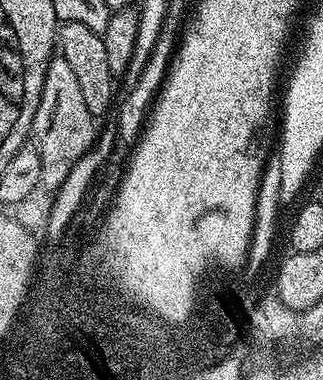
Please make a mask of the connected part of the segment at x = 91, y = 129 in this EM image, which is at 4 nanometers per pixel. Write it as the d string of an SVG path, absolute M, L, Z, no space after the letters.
M53 55L46 66L46 74L42 82L42 94L32 119L31 135L38 154L42 158L41 185L53 190L60 188L78 162L93 148L98 140L98 120L86 110L86 102L82 99L82 90L78 86L78 78L70 62L62 55Z

